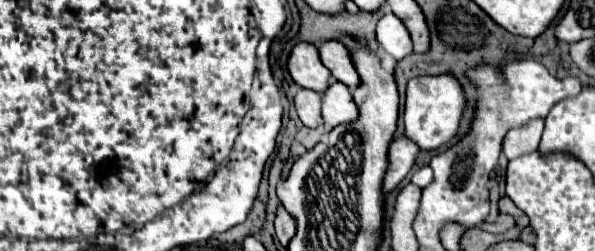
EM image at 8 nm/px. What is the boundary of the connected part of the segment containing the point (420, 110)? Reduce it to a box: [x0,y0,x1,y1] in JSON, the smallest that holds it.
[405,73,467,151]

